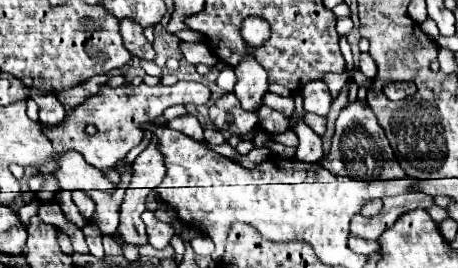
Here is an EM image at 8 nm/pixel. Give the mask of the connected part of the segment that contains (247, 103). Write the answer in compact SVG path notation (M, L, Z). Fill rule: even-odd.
M245 56L235 68L237 84L233 94L239 98L243 110L259 110L267 92L267 72L257 64L253 56Z

